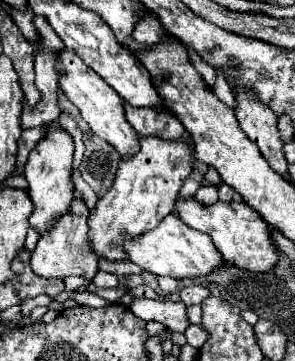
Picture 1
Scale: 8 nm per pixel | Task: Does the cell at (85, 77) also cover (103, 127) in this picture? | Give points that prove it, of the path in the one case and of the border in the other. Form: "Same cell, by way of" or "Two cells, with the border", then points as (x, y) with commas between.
Same cell, by way of (100, 111)

